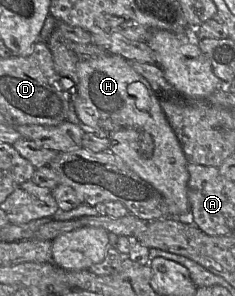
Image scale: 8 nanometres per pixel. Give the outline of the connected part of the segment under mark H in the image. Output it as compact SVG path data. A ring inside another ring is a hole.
M116 54L80 60L76 74L77 90L69 79L64 80L84 130L109 139L109 151L162 194L171 218L188 214L189 162L147 80Z

